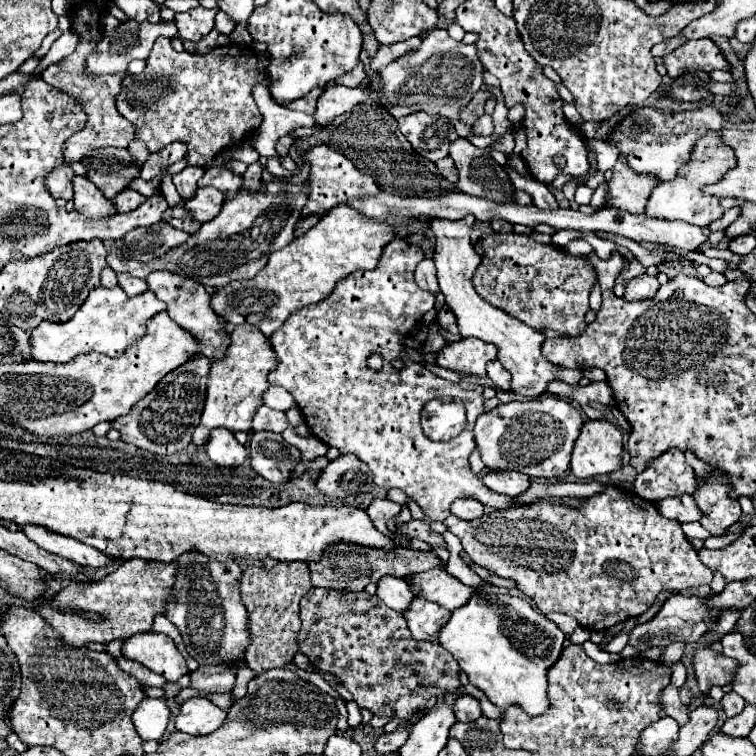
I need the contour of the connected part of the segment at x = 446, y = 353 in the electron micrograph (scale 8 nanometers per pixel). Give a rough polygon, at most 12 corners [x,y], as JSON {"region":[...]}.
{"region":[[463,338],[443,346],[437,364],[465,376],[485,376],[495,344]]}

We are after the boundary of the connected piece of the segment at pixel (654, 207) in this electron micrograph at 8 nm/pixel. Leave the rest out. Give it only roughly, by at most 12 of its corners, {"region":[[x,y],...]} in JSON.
{"region":[[721,132],[701,136],[671,182],[659,182],[647,216],[701,228],[723,216],[703,186],[735,168]]}

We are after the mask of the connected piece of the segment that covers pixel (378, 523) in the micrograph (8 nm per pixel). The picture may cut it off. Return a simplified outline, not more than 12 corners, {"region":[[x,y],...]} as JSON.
{"region":[[375,500],[367,514],[379,532],[395,538],[389,524],[399,516],[401,506],[391,500]]}

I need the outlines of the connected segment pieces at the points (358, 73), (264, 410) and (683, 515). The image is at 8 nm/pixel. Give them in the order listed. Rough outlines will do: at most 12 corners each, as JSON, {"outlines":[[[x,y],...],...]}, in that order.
{"outlines":[[[359,62],[351,72],[345,72],[335,84],[359,86],[365,78]],[[261,406],[253,430],[283,432],[285,412]],[[691,496],[665,498],[659,512],[677,522],[697,522],[701,512]]]}

